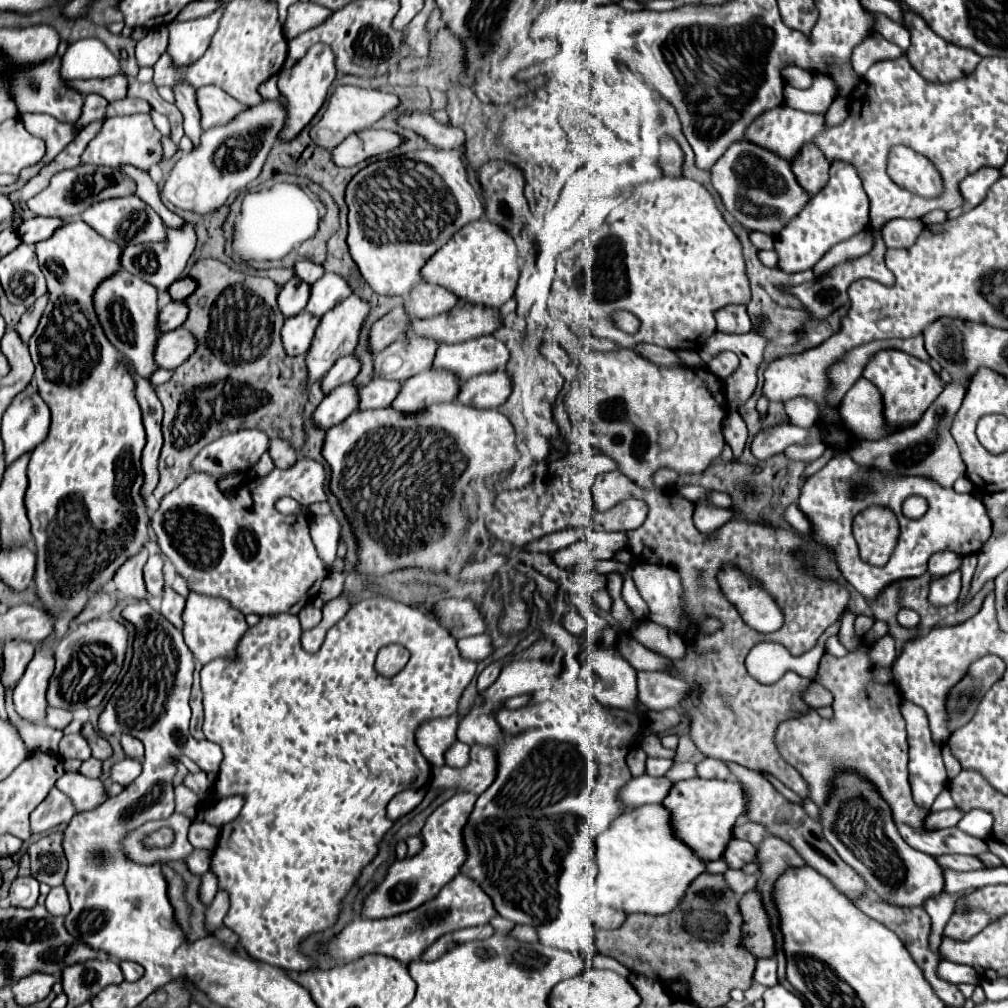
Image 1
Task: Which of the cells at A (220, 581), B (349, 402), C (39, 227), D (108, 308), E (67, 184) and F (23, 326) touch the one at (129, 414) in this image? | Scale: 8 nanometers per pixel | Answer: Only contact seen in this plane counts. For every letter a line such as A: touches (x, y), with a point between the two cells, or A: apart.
A: touches (149, 523)
B: apart
C: touches (50, 235)
D: touches (98, 319)
E: touches (71, 217)
F: touches (39, 318)

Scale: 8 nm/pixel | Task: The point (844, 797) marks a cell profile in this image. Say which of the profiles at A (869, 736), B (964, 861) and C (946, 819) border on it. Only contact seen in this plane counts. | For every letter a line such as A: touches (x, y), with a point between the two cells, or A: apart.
A: touches (889, 807)
B: touches (938, 863)
C: apart

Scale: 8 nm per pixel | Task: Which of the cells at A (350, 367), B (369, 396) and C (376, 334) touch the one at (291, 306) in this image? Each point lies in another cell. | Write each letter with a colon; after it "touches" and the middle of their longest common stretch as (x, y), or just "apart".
A: apart
B: apart
C: apart

